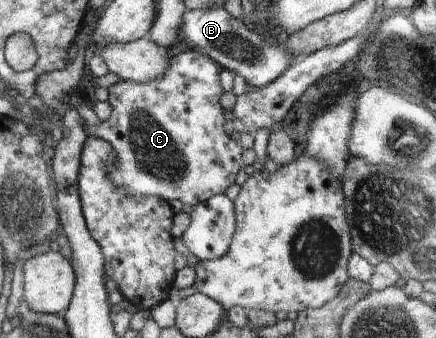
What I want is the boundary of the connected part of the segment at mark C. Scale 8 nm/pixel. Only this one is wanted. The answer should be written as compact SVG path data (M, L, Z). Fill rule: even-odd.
M189 48L171 56L169 70L163 77L145 82L119 80L107 88L112 108L110 117L99 126L89 126L88 132L113 145L117 160L113 164L109 180L117 188L123 189L127 196L153 195L168 202L179 200L185 206L195 206L225 192L235 182L237 172L243 168L243 148L233 142L223 130L225 112L219 104L219 98L223 94L219 72L221 68L210 56Z

